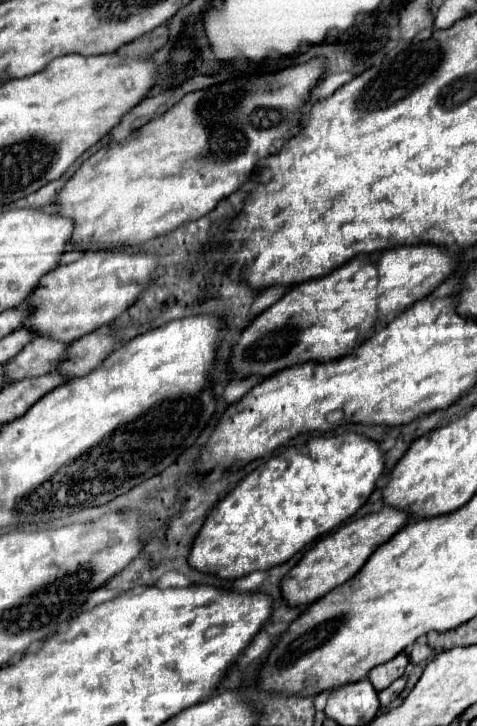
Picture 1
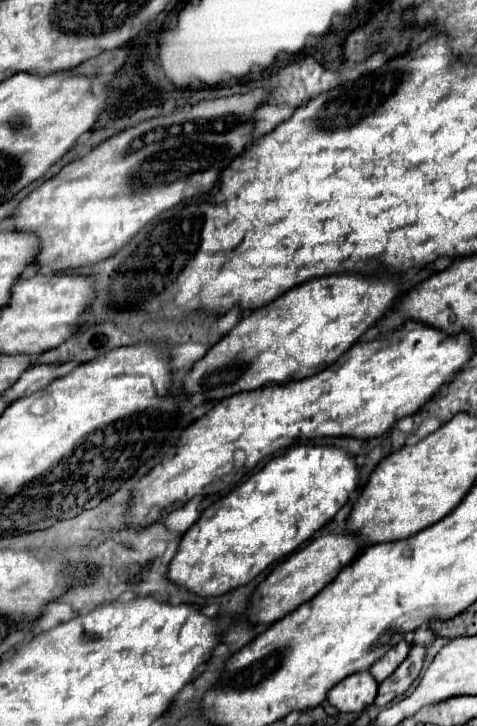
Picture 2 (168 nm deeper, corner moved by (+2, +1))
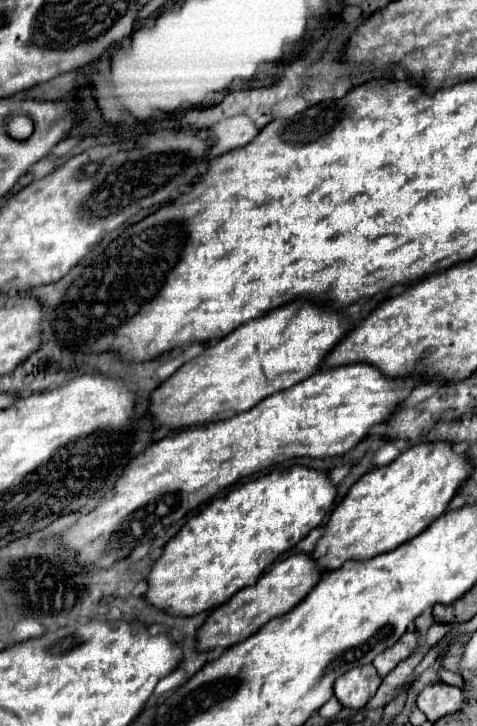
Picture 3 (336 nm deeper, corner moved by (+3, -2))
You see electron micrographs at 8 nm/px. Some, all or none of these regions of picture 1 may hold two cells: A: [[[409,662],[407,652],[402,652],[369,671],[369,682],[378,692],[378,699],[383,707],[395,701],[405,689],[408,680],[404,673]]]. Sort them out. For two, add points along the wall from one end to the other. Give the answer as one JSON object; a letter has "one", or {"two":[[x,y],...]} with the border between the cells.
{"A":{"two":[[404,674],[391,683],[378,692]]}}

